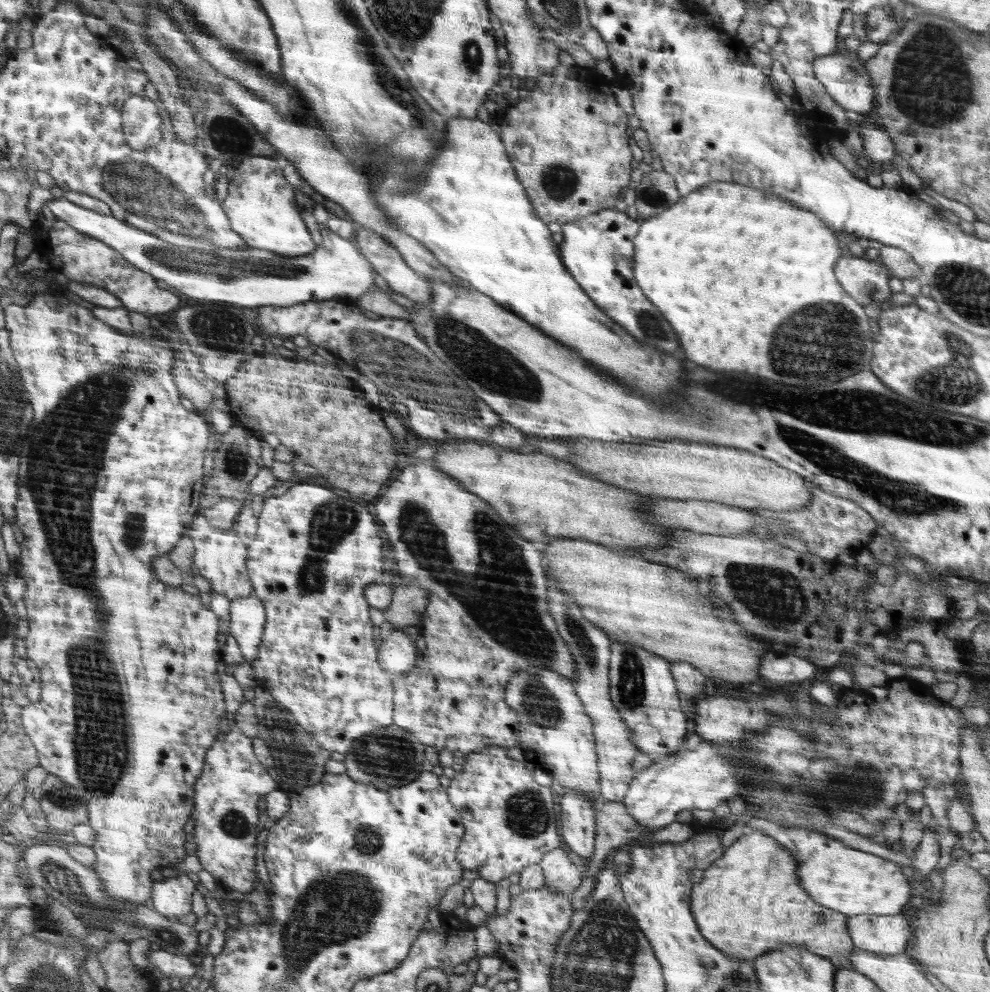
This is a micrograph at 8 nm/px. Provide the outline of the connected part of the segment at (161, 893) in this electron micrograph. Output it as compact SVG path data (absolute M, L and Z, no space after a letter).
M187 873L158 881L153 888L152 906L164 916L190 916L194 912L194 896L202 888L188 878Z

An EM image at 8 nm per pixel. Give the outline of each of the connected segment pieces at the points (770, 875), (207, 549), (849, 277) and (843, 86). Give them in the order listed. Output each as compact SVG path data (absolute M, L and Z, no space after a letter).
M747 831L730 847L726 848L720 858L717 858L713 863L710 863L710 868L704 870L704 875L700 882L692 884L691 898L689 902L691 904L690 909L702 937L706 938L706 941L713 944L724 954L731 956L731 958L744 958L744 960L747 960L747 962L752 965L759 956L763 955L764 952L770 952L775 948L782 948L784 946L805 948L818 956L824 956L826 958L838 954L840 956L849 957L850 953L855 949L855 946L853 945L853 940L847 929L848 915L832 910L831 908L826 908L825 906L814 902L810 896L808 896L805 889L801 887L801 880L797 875L797 868L797 860L794 860L791 852L785 846L782 846L777 840L774 840L774 837L768 836L766 833L760 831Z
M199 512L187 535L192 538L195 548L194 564L200 574L206 578L212 591L223 594L231 601L247 597L253 592L253 584L249 579L245 563L247 544L240 540L238 533L233 528L228 530L214 528L208 524L206 517Z
M841 256L833 271L840 286L861 305L889 306L886 301L894 293L889 287L889 278L892 276L880 260Z
M836 53L833 55L818 57L813 60L814 76L826 89L826 92L834 99L837 105L852 112L872 115L875 108L875 90L873 80L865 69L862 59L849 59Z

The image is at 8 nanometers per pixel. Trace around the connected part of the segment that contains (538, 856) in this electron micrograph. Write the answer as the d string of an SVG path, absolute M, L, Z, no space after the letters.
M490 746L482 751L465 753L465 762L458 768L450 785L450 800L462 808L461 820L466 820L466 840L461 840L462 852L457 859L466 870L476 870L490 882L504 883L504 878L522 872L531 864L539 864L547 852L560 846L558 824L556 824L556 806L550 787L534 782L532 772L520 762L506 756L504 747Z

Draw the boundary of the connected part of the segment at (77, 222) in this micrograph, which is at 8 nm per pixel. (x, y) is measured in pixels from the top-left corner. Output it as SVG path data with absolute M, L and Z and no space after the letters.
M63 197L48 201L44 206L44 211L53 218L67 222L72 228L78 229L78 232L85 233L87 236L113 246L114 251L124 256L132 266L142 269L142 272L148 272L156 280L164 280L172 288L177 288L182 294L196 298L196 300L214 300L218 303L232 303L239 306L248 306L248 308L288 307L309 301L334 298L353 302L375 286L374 267L362 255L360 248L356 246L353 240L340 237L337 233L332 232L326 223L319 224L319 231L323 239L322 244L317 246L316 251L310 252L310 255L279 255L251 247L244 252L242 252L242 249L222 249L216 250L216 254L214 254L214 252L192 252L192 250L186 250L186 248L176 248L172 244L162 242L162 238L154 237L154 234L150 233L148 229L136 228L134 225L117 220L112 215L104 216L90 209L82 208L82 206L65 200Z

